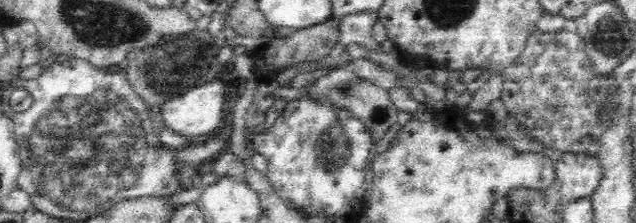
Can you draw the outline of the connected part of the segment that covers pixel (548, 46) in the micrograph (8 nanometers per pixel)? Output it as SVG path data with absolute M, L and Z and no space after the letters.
M567 25L557 30L544 31L535 29L527 36L525 45L517 51L513 61L508 64L503 75L501 101L505 103L508 113L520 118L527 134L541 141L541 145L569 152L591 152L600 147L604 135L616 128L620 113L616 113L619 100L615 95L619 83L615 71L605 72L596 67L596 61L589 55L588 38L576 33L574 25Z

